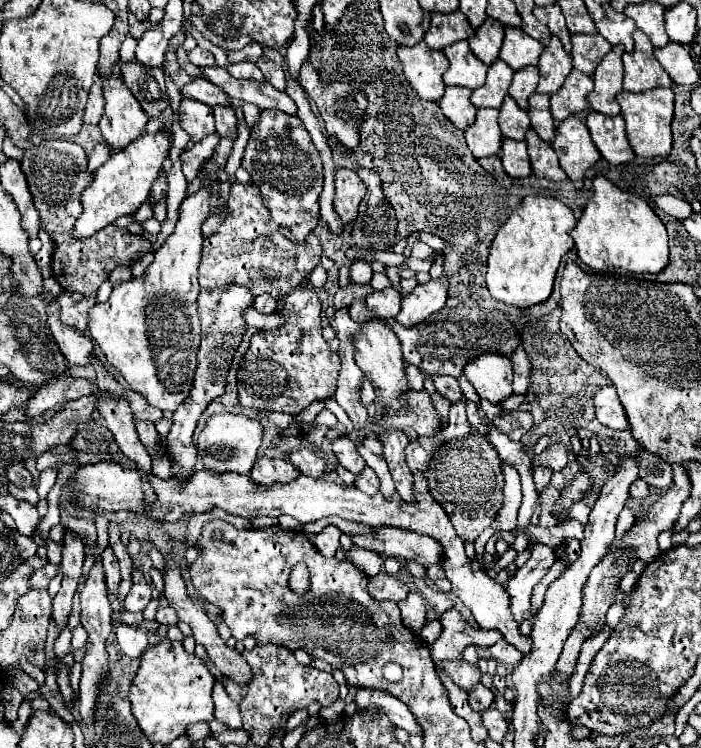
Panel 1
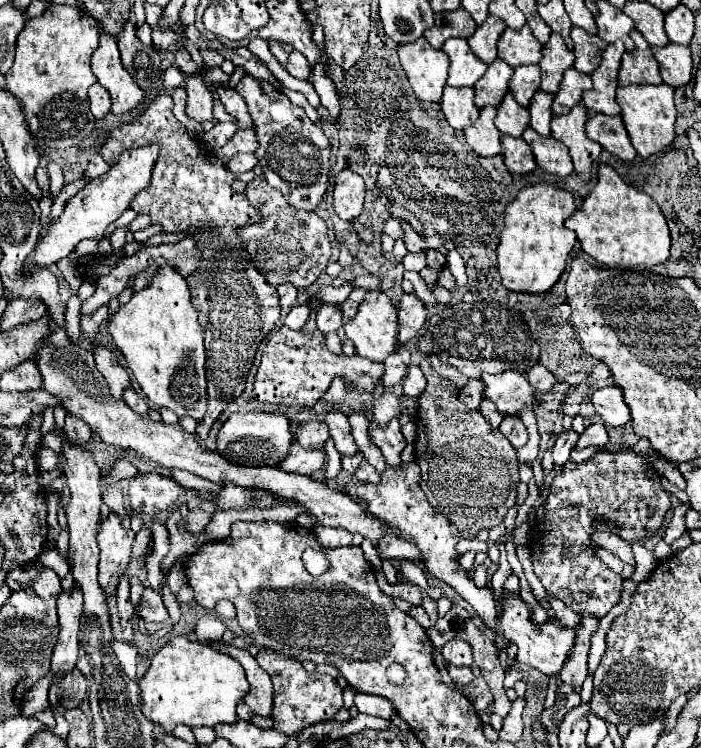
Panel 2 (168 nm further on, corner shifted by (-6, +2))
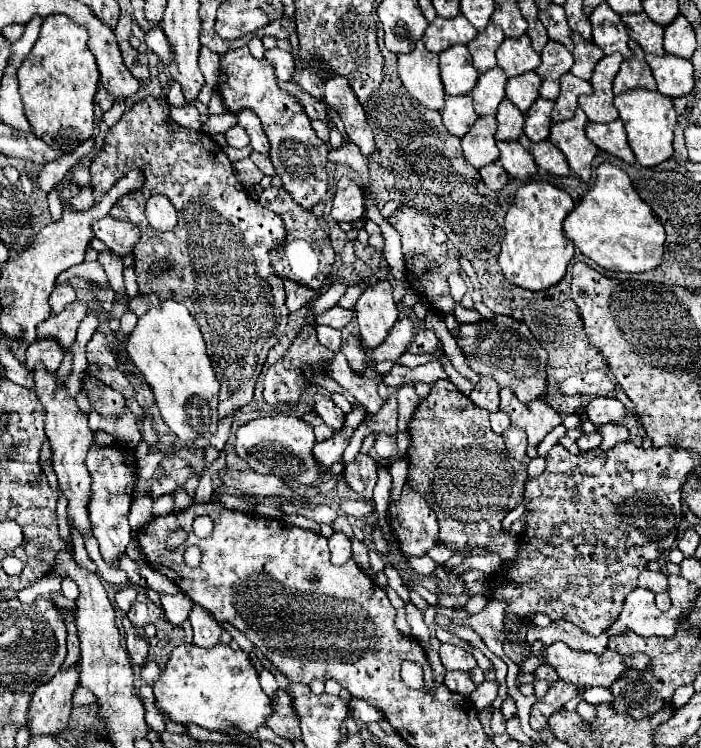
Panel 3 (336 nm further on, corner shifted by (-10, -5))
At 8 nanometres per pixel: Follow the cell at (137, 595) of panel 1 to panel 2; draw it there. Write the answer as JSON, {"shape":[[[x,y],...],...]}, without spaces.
{"shape":[[[131,577],[129,581],[131,581],[131,603],[133,603],[135,607],[139,607],[139,601],[141,601],[141,597],[143,597],[145,585],[139,581],[139,577]]]}

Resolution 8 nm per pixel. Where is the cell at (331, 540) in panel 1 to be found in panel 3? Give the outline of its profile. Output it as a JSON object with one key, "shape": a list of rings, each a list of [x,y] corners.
{"shape":[[[335,532],[329,538],[329,550],[331,550],[331,564],[341,566],[351,558],[351,540],[343,532]]]}

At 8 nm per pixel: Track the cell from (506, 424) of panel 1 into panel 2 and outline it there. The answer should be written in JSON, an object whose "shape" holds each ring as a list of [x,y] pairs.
{"shape":[[[503,417],[503,423],[501,423],[499,431],[511,441],[511,445],[515,449],[523,447],[527,443],[527,439],[529,439],[527,427],[523,425],[523,421],[519,417]]]}

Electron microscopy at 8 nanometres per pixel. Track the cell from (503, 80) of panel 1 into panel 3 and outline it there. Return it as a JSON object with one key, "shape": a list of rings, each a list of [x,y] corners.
{"shape":[[[499,66],[491,68],[485,74],[479,74],[479,80],[471,90],[477,116],[495,116],[499,102],[505,98],[505,84],[507,76]]]}

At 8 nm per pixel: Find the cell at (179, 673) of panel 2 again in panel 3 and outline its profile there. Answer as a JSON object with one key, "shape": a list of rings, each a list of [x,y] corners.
{"shape":[[[215,644],[213,648],[197,648],[197,646],[177,646],[161,672],[159,680],[153,686],[157,708],[169,714],[171,720],[179,724],[193,722],[207,730],[227,730],[231,724],[237,724],[243,732],[257,732],[259,726],[265,724],[267,716],[271,716],[271,698],[263,692],[259,684],[259,672],[255,670],[249,654],[243,650],[233,650],[229,644]]]}

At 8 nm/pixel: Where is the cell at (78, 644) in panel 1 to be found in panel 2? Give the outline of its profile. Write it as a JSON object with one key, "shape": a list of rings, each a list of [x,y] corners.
{"shape":[[[49,672],[45,677],[37,681],[35,685],[27,691],[21,701],[22,715],[32,718],[38,712],[50,706],[48,701],[48,691],[53,675]]]}

